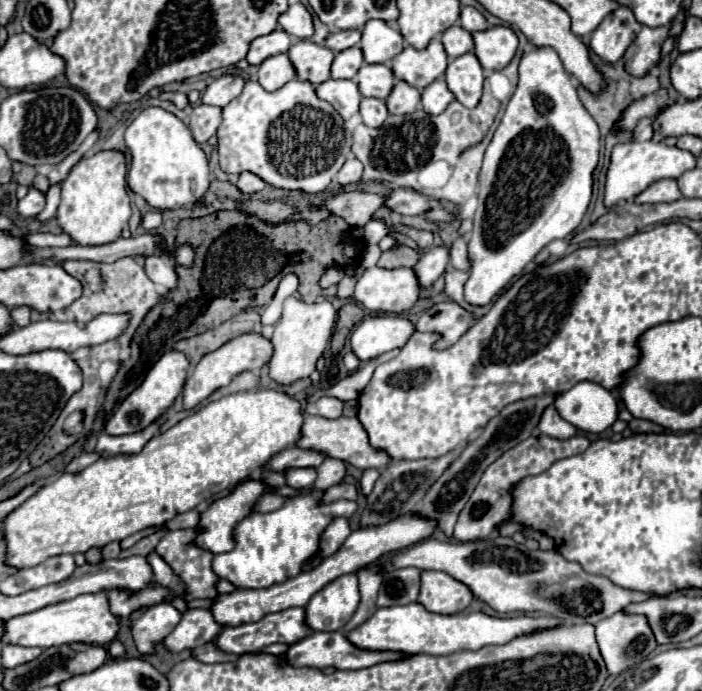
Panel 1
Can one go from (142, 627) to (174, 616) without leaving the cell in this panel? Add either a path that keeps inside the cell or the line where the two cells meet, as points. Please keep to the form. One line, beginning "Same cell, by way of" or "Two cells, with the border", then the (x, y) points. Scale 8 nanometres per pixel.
Same cell, by way of (150, 624)

